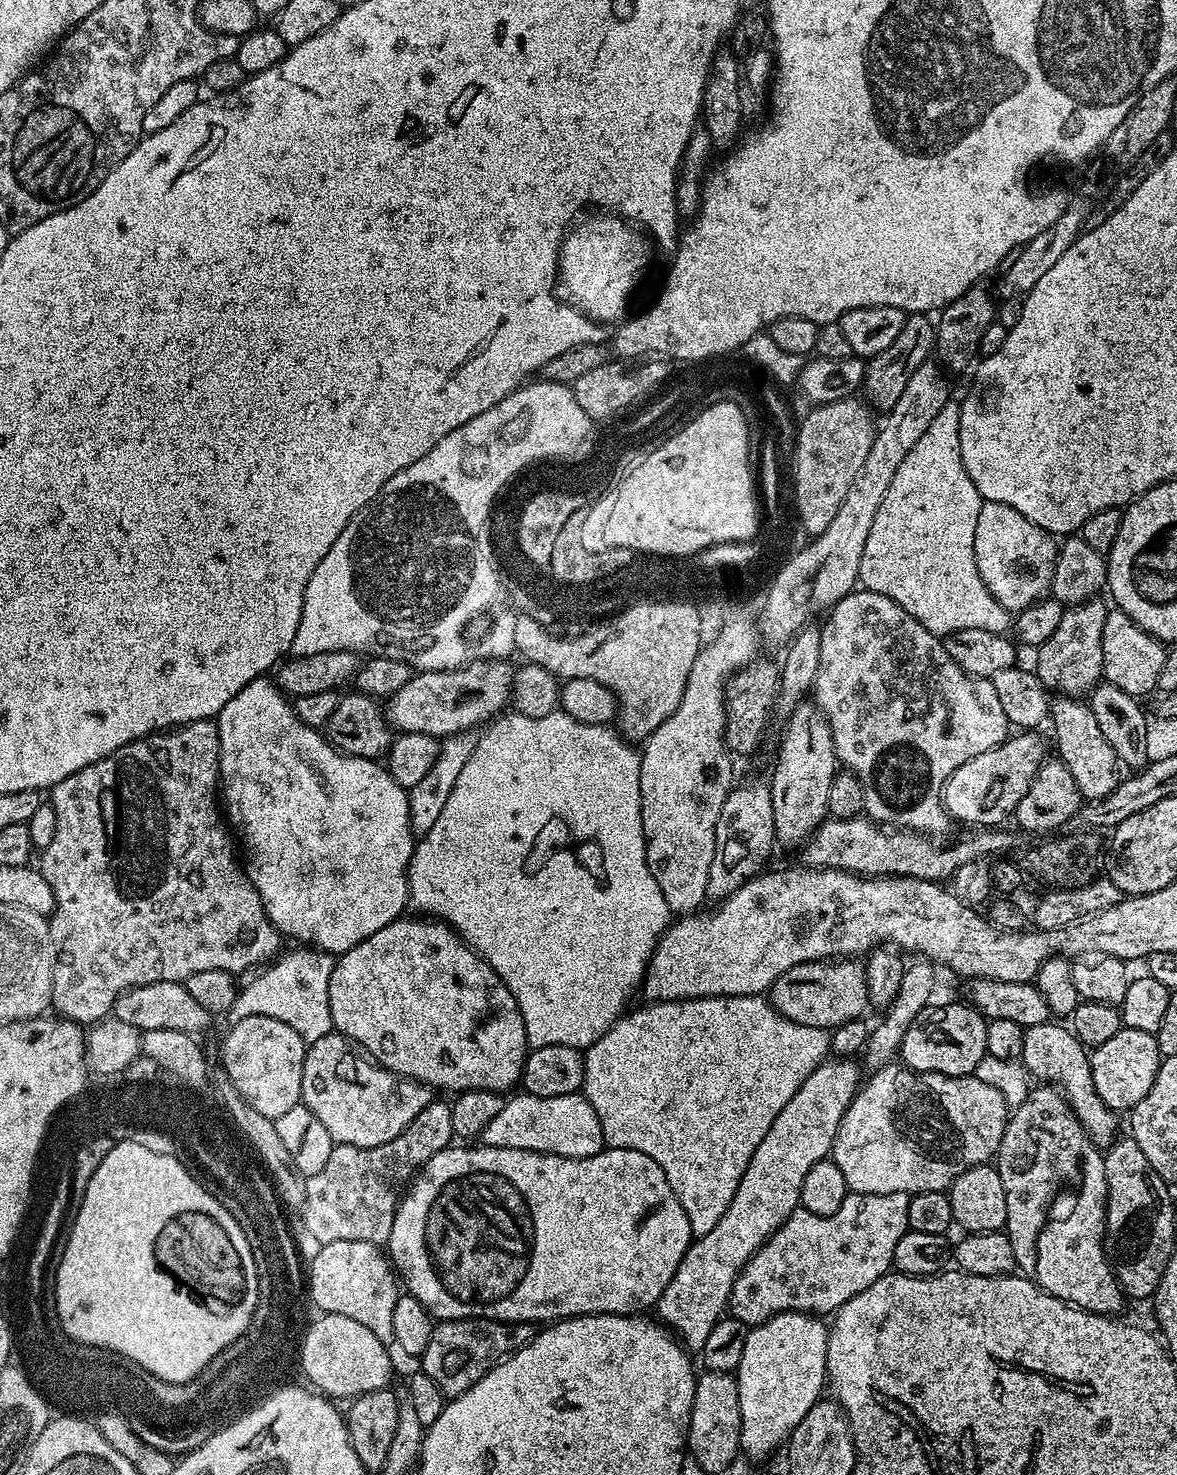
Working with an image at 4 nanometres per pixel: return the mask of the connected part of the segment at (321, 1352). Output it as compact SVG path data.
M320 1314L309 1323L301 1343L301 1368L306 1378L325 1397L333 1401L351 1401L362 1394L370 1394L374 1390L389 1387L388 1375L392 1372L392 1356L388 1353L389 1345L375 1336L362 1322L354 1322L354 1318L346 1318L342 1314Z

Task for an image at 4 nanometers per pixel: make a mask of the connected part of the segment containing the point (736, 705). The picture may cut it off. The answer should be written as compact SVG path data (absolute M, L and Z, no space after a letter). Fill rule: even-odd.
M763 658L753 665L739 668L729 676L724 686L726 722L724 723L724 743L729 753L737 757L748 756L764 740L764 731L768 728L768 719L773 719L776 707L776 695L780 685L780 665L774 659Z

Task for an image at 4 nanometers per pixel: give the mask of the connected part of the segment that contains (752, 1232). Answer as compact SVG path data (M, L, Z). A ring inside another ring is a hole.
M828 1058L816 1067L814 1074L810 1074L810 1078L806 1078L806 1082L798 1086L798 1094L794 1094L794 1098L790 1098L790 1102L782 1106L782 1114L774 1118L774 1126L766 1130L766 1138L758 1142L758 1150L754 1150L754 1158L750 1158L750 1166L746 1166L746 1174L742 1174L742 1182L738 1182L738 1190L734 1190L734 1198L726 1214L722 1214L718 1226L714 1226L710 1234L693 1239L688 1245L682 1262L678 1262L678 1270L674 1270L674 1278L670 1278L670 1286L662 1290L654 1305L659 1323L671 1329L685 1349L698 1350L703 1346L710 1330L714 1330L714 1326L725 1315L730 1290L746 1262L777 1232L782 1222L790 1218L793 1210L800 1207L802 1182L806 1182L810 1166L814 1166L819 1160L829 1159L838 1126L850 1102L862 1087L860 1072L862 1073L861 1065L852 1058Z

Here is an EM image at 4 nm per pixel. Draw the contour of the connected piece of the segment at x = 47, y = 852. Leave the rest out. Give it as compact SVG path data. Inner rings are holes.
M211 719L199 720L193 724L177 727L175 730L164 730L159 734L143 736L140 740L114 750L114 754L70 774L70 778L62 778L62 782L58 782L50 789L50 796L52 796L50 803L54 814L58 814L58 831L54 833L50 846L42 850L41 856L44 857L38 860L38 867L46 882L50 882L50 890L54 890L56 908L48 920L50 938L56 951L56 961L52 971L51 1007L63 1019L73 1020L81 1026L99 1024L113 1011L117 998L127 988L146 986L150 982L171 980L183 982L190 978L190 974L198 974L198 970L226 970L233 974L241 974L240 972L246 971L247 968L255 969L257 966L267 965L281 951L281 934L270 922L262 906L262 898L258 890L254 890L241 861L240 864L236 861L236 852L232 849L233 837L218 807L219 782L218 730L215 719Z

